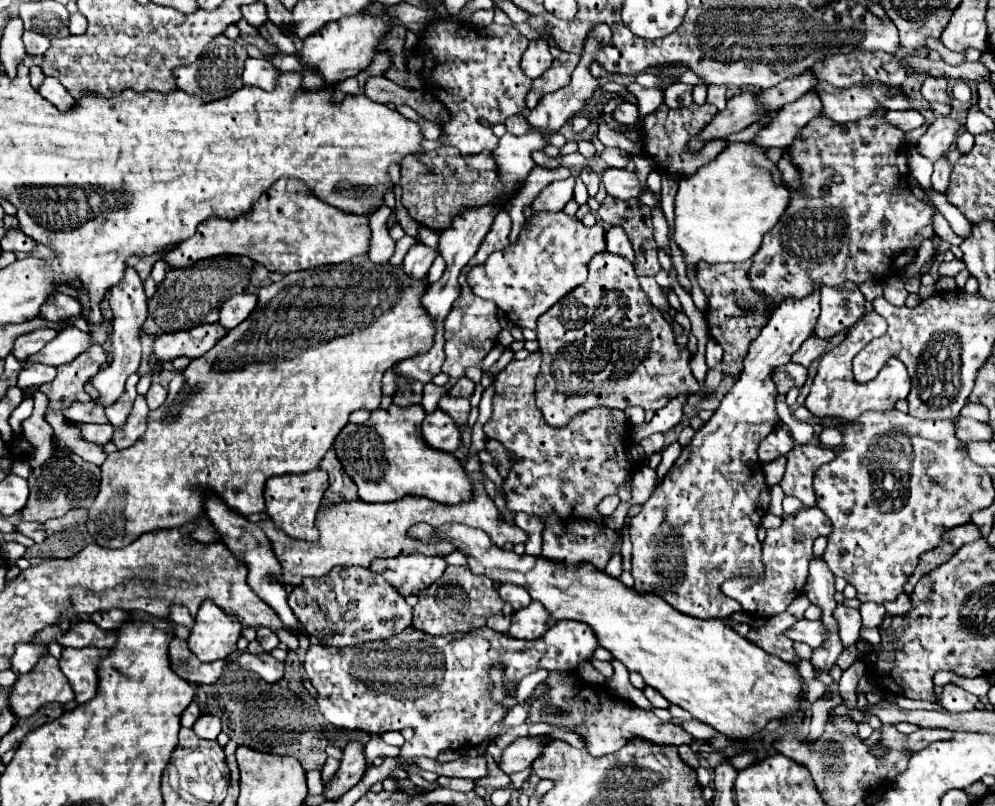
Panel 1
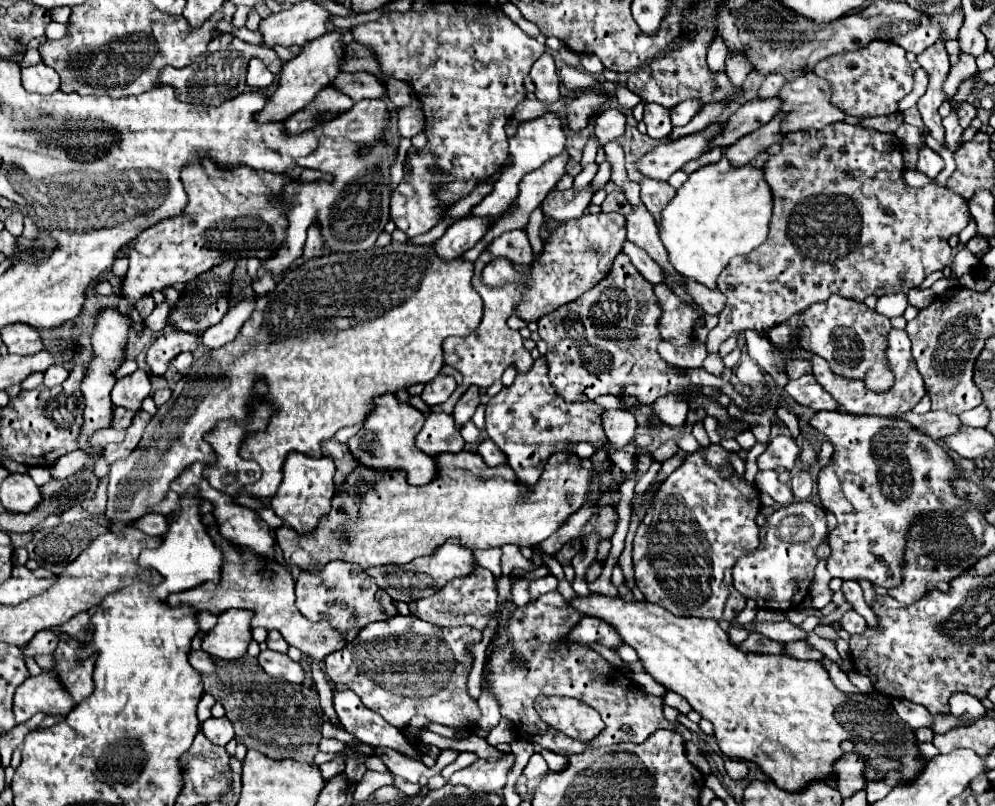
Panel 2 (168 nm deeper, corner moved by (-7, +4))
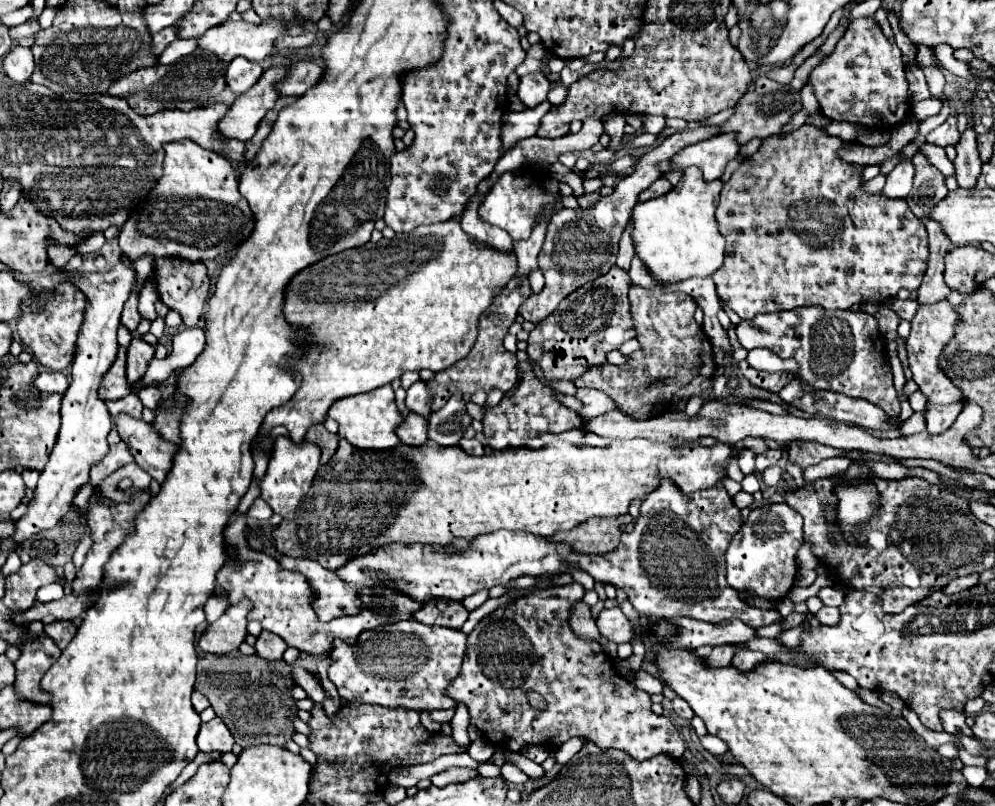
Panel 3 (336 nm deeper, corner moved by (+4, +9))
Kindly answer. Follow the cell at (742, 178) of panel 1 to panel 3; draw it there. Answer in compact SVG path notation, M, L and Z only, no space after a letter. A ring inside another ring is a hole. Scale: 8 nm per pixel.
M688 167L672 191L638 203L632 211L634 247L658 283L676 283L688 277L710 277L724 261L724 237L716 223L716 207L724 183L704 181L698 167Z

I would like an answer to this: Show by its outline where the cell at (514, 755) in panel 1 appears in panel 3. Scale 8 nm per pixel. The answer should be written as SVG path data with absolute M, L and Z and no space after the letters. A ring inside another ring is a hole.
M450 767L442 773L436 773L430 781L436 785L436 787L444 787L444 785L450 785L450 783L464 783L464 781L470 781L478 777L478 771L476 769L468 769L468 767Z

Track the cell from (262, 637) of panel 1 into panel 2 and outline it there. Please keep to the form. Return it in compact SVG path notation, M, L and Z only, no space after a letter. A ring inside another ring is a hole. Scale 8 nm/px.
M271 630L269 636L267 636L267 648L269 648L269 650L275 650L275 652L287 652L289 644L283 640L283 636L281 636L279 632Z

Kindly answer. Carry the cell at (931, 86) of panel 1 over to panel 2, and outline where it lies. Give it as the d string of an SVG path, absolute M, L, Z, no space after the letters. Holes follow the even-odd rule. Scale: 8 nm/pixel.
M963 104L961 110L959 110L957 114L959 114L959 122L961 122L961 126L963 126L963 128L969 128L971 120L977 116L977 110L975 110L975 106L971 106L971 104Z

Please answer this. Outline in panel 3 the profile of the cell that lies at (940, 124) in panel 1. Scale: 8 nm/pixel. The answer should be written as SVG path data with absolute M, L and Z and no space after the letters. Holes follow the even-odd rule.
M902 159L892 169L892 173L886 177L886 185L884 185L882 193L888 197L906 197L912 189L914 175L916 175L916 169L914 169L912 159Z

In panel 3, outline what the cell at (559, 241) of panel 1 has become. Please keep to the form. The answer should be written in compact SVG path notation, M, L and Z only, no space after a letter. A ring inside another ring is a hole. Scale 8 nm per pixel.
M698 125L690 131L678 131L670 137L666 137L658 147L652 147L644 159L640 159L634 165L634 173L626 175L616 187L614 193L600 199L596 205L592 205L590 209L566 209L562 207L550 221L548 225L548 233L544 239L544 245L540 249L538 255L538 267L542 269L544 277L546 277L546 285L540 293L530 295L518 309L518 313L532 323L538 323L540 319L546 319L564 297L568 297L572 291L576 291L578 287L582 287L584 283L608 273L608 269L616 263L616 253L618 253L618 241L620 235L630 219L630 213L634 209L634 205L638 203L638 195L640 191L644 191L646 187L650 187L656 179L660 179L660 169L658 163L662 161L670 161L678 151L682 151L688 145L706 141L720 135L720 125Z

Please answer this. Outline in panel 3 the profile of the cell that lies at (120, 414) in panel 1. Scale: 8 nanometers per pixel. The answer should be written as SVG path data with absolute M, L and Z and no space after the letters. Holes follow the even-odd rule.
M120 347L116 363L110 367L108 375L104 375L104 383L100 387L100 399L118 401L128 393L132 393L132 389L126 379L126 349Z

